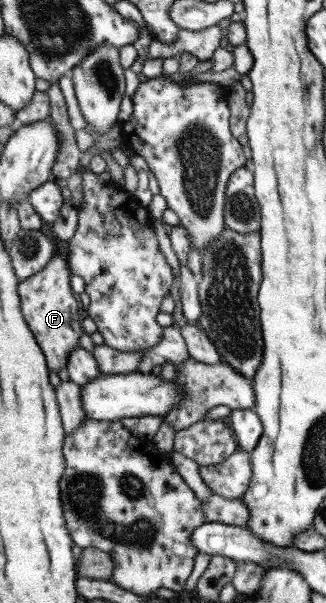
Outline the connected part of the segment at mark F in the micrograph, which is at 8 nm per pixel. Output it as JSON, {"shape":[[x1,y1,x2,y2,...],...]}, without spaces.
{"shape":[[55,254,40,273,21,281,18,288,26,321,46,355,50,371,56,373,67,368,69,357,79,348,79,339,85,334,81,326,81,302,75,298,71,288,72,270,69,270,69,265,63,256]]}

